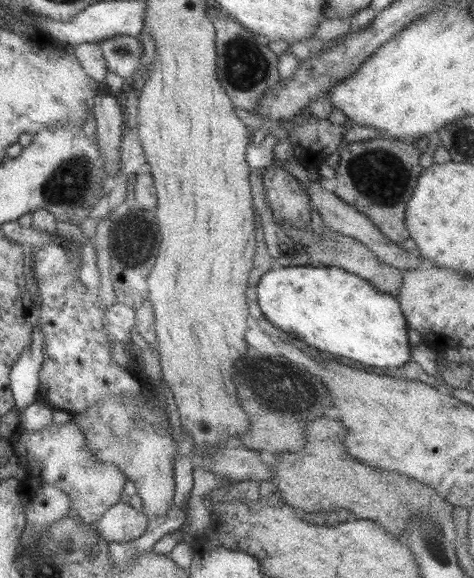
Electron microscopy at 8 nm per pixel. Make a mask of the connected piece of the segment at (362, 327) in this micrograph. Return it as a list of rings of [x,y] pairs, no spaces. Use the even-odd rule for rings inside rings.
[[[278,266],[258,279],[255,297],[261,313],[273,327],[295,335],[313,349],[371,367],[394,368],[409,361],[408,325],[397,298],[343,269]]]

